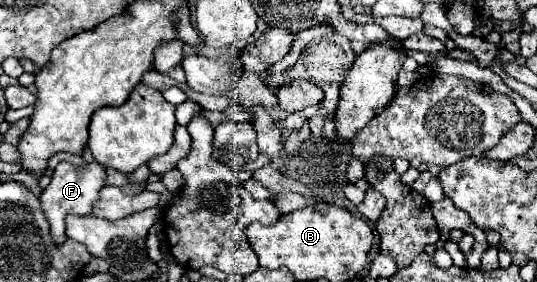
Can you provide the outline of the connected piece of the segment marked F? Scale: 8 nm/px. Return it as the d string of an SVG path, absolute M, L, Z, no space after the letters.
M60 163L54 169L52 181L40 197L40 207L44 209L44 213L48 217L52 241L56 241L56 245L62 245L66 241L66 233L64 233L66 215L90 215L92 213L92 203L98 199L98 193L104 187L104 177L106 177L106 171L100 163L90 163L88 167Z

